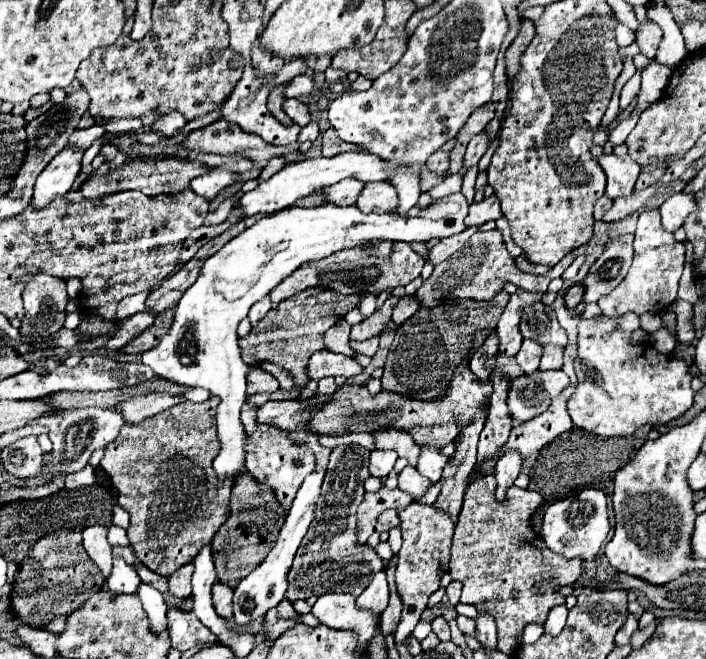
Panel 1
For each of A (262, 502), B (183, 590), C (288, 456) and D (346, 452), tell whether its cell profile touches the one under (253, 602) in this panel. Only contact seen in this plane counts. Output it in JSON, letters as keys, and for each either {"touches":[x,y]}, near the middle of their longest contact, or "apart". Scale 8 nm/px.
{"A":{"touches":[267,552]},"B":"apart","C":{"touches":[299,488]},"D":{"touches":[305,533]}}

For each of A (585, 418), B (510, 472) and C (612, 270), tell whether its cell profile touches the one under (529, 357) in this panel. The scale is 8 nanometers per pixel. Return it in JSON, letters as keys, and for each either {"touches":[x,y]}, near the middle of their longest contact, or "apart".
{"A":"apart","B":"apart","C":"apart"}

